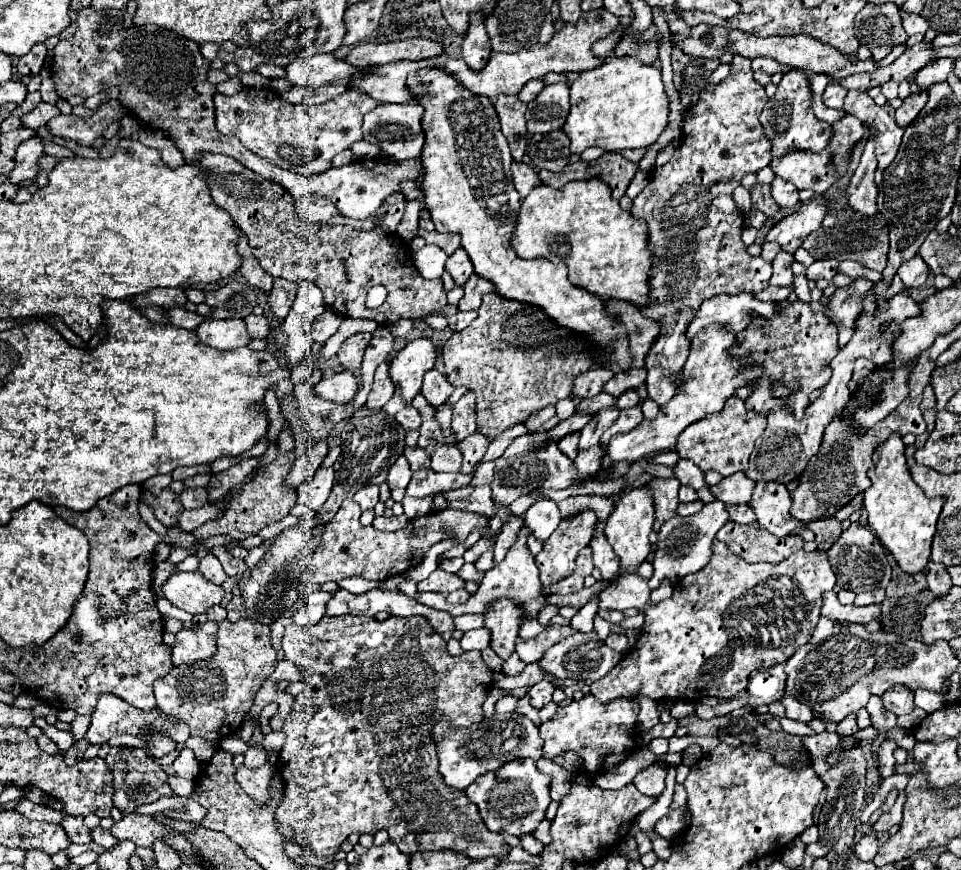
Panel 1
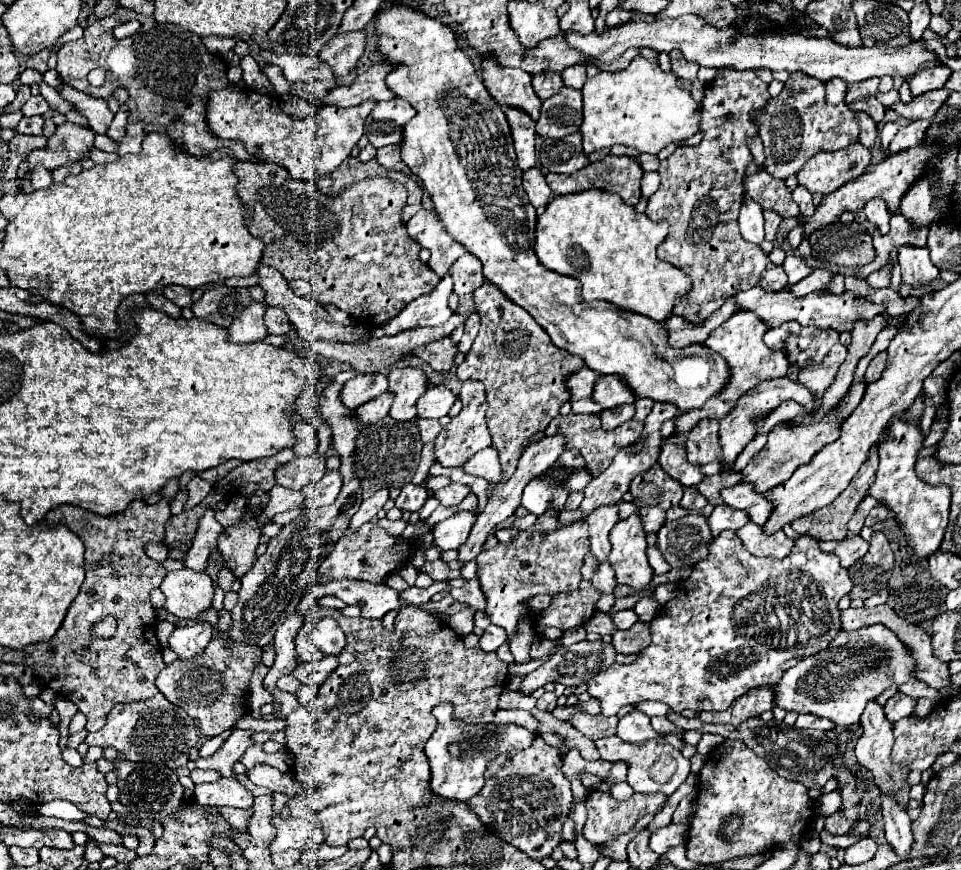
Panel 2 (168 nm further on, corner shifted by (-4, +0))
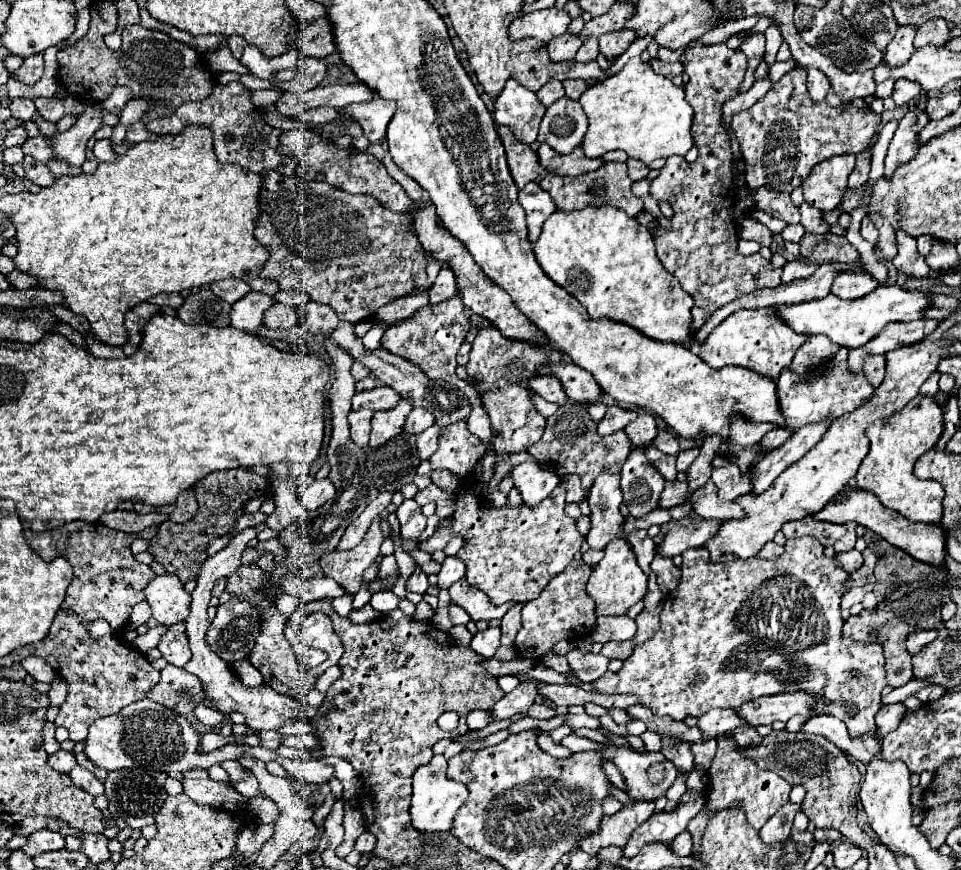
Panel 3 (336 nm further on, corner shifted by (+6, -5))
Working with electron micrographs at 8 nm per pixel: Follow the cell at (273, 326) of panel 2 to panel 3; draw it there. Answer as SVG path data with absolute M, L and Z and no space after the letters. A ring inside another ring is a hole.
M274 303L264 315L264 325L270 329L290 329L294 325L304 325L304 321L306 311L302 307L290 307L282 303Z

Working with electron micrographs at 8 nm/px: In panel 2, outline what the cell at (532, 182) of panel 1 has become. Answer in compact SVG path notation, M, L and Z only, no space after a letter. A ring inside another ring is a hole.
M530 168L524 172L522 186L528 194L530 204L536 208L536 212L542 212L546 208L546 204L550 202L550 198L554 196L552 190L548 188L546 180L544 180L544 174L538 168Z

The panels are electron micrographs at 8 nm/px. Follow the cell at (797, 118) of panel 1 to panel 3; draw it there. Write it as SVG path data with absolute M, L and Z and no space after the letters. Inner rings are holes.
M806 68L790 71L777 83L750 109L736 113L730 123L740 143L740 151L746 163L746 183L750 189L766 187L770 191L792 193L796 187L800 187L808 179L808 173L812 173L814 165L818 165L826 157L862 153L868 147L870 137L880 131L882 117L876 113L870 113L868 109L816 105L809 97Z

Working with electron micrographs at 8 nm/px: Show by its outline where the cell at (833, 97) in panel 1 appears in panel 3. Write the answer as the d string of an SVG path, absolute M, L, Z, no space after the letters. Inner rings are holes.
M808 69L808 93L816 103L826 101L826 93L830 89L828 77L820 73L820 69Z

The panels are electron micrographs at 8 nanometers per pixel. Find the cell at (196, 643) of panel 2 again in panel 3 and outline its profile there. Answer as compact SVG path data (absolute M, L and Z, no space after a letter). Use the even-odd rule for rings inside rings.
M174 623L166 629L166 633L160 637L158 649L162 657L176 665L184 667L190 661L190 649L188 649L188 639L186 639L186 627L184 623Z

